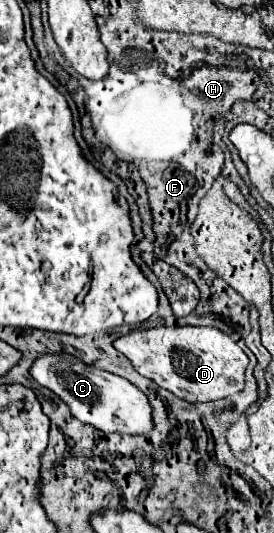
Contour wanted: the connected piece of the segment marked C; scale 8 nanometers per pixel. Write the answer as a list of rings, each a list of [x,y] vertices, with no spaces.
[[[70,354],[42,356],[32,364],[30,374],[40,386],[60,396],[70,406],[72,416],[76,416],[84,424],[90,424],[106,434],[116,432],[132,436],[150,436],[154,432],[154,418],[152,418],[154,410],[146,394],[136,386],[132,386],[122,376],[88,366]]]

